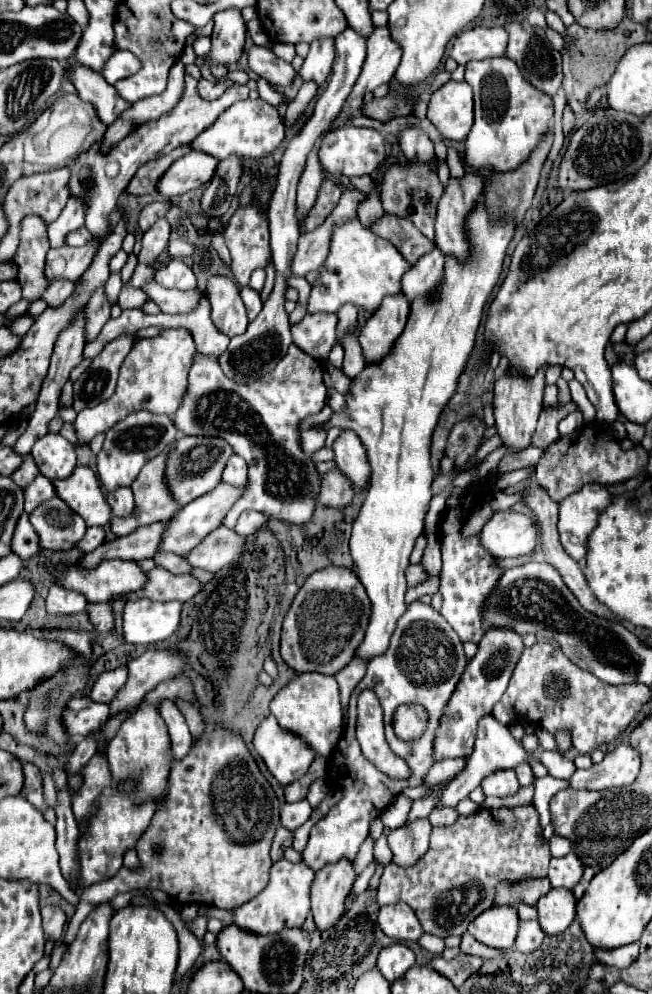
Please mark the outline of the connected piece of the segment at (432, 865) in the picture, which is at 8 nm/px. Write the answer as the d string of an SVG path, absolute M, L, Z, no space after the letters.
M532 804L518 808L500 808L500 810L480 810L472 816L461 816L458 822L450 826L434 828L430 836L430 848L424 858L412 868L398 868L396 864L388 864L380 878L378 888L378 904L398 904L406 902L418 916L422 930L426 934L434 934L440 938L446 936L462 936L468 924L484 910L492 906L494 886L500 880L518 882L522 878L544 878L548 874L550 852L548 844L536 840L538 836L538 812Z

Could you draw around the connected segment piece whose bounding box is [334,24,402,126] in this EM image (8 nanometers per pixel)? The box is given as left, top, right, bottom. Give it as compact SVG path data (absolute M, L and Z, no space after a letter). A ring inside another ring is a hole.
M374 26L372 34L368 36L368 56L362 68L362 74L350 94L350 98L344 104L342 114L334 122L334 126L344 124L348 116L354 116L362 104L362 96L366 92L372 92L376 86L390 82L394 76L394 70L398 68L400 58L398 46L394 46L394 38L390 38L390 28L386 26Z

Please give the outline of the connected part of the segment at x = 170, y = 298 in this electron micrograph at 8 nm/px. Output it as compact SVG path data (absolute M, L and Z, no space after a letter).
M150 280L146 286L142 286L142 292L148 294L152 302L158 304L158 308L166 314L182 314L190 312L198 304L198 290L166 290L158 282Z

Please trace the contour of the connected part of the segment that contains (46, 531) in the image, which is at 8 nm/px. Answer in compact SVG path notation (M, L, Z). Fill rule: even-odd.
M58 496L42 502L28 516L30 516L30 524L38 532L40 546L48 550L70 550L86 534L86 522L74 510L70 510L70 506L66 506L66 502L62 502Z

